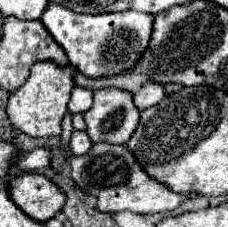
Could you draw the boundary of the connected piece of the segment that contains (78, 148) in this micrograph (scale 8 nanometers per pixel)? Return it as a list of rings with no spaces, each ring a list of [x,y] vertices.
[[[74,130],[69,141],[69,149],[73,155],[85,155],[93,147],[93,141],[87,137],[85,131]]]

